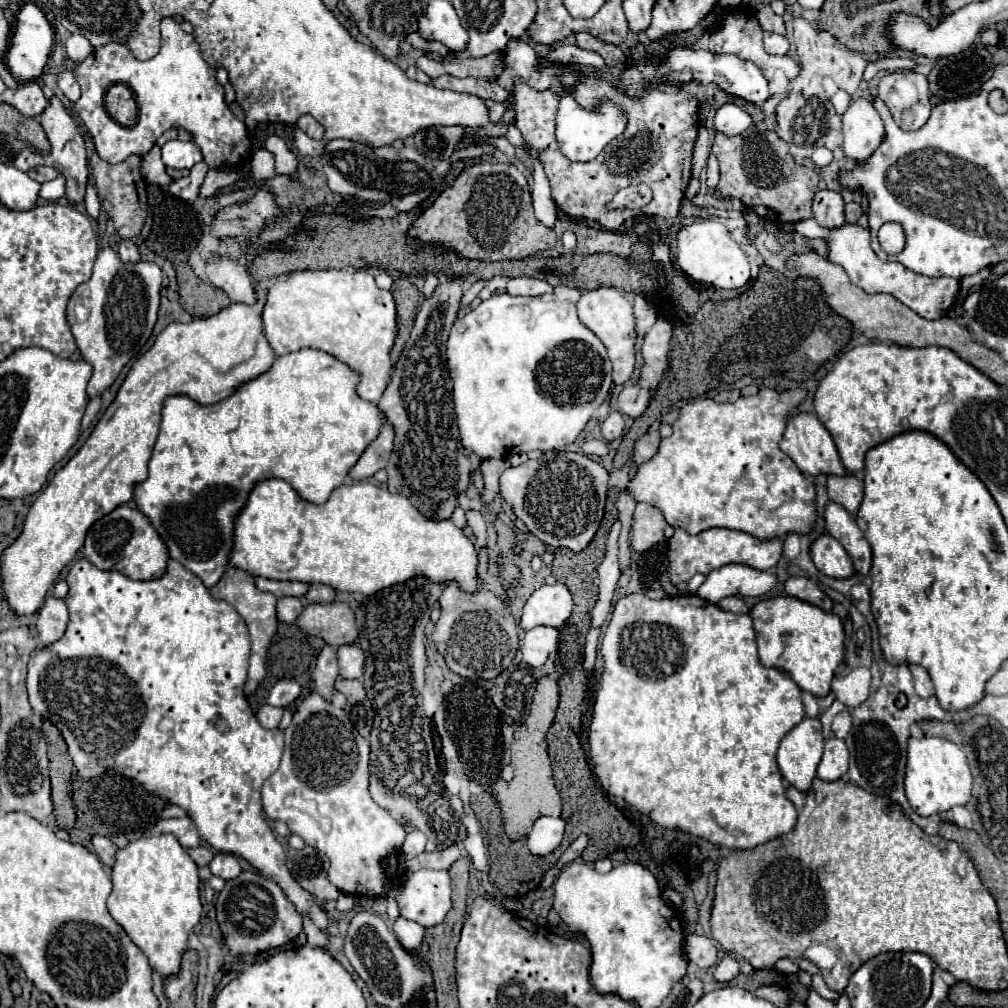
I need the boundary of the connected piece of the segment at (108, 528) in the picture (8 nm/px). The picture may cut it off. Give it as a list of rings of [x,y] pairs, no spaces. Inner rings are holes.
[[[127,504],[117,506],[107,516],[99,518],[87,532],[83,556],[101,570],[117,570],[133,580],[153,580],[159,578],[167,568],[167,546],[149,524],[149,520]]]

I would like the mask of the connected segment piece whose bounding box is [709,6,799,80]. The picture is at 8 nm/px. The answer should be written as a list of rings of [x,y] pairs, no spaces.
[[[737,6],[733,10],[729,10],[725,16],[723,16],[723,22],[719,26],[719,30],[715,30],[711,36],[709,36],[709,50],[715,52],[715,54],[735,54],[743,60],[749,60],[753,62],[761,72],[763,76],[769,80],[775,70],[783,70],[787,74],[787,78],[795,78],[799,74],[799,64],[789,58],[789,56],[771,56],[763,50],[763,30],[761,30],[761,24],[757,20],[757,16],[753,16],[753,10],[751,8],[745,8],[745,6]]]

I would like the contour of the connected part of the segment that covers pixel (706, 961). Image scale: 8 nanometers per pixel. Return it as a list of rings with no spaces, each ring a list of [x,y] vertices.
[[[689,934],[684,939],[684,954],[689,962],[695,963],[701,968],[709,968],[717,962],[716,942],[706,936]]]

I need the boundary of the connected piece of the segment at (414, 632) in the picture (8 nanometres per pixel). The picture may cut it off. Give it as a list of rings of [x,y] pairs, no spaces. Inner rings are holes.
[[[413,578],[403,584],[385,588],[373,596],[367,596],[357,608],[359,644],[365,656],[363,684],[367,696],[373,702],[375,722],[371,730],[371,798],[397,818],[407,832],[421,830],[429,836],[429,850],[445,850],[451,844],[461,844],[467,836],[463,820],[463,802],[459,796],[451,796],[443,788],[443,776],[439,772],[431,720],[423,714],[421,690],[425,686],[425,626],[429,622],[431,606],[439,600],[447,584],[433,584],[425,578]],[[379,770],[415,770],[415,794],[393,792],[381,778]]]

